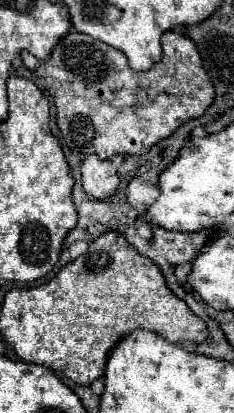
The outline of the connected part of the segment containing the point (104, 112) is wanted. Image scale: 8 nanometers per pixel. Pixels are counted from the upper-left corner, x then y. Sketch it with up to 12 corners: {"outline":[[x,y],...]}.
{"outline":[[77,31],[27,51],[69,149],[143,155],[215,99],[197,45],[167,31],[133,71]]}

